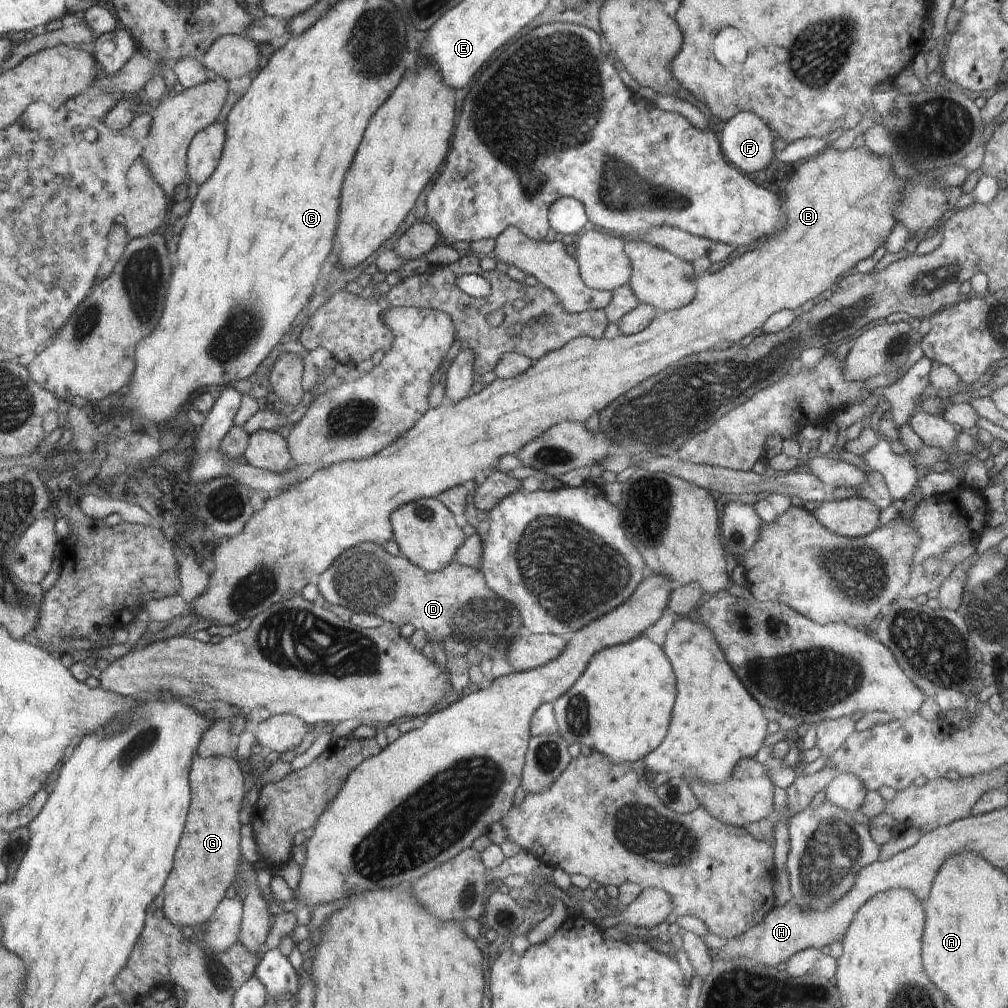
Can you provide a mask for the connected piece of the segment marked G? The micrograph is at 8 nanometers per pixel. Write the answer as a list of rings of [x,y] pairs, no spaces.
[[[196,755],[193,758],[193,764],[190,772],[190,784],[192,785],[192,802],[194,806],[190,806],[190,822],[186,822],[186,834],[182,834],[182,846],[178,846],[178,866],[174,866],[174,874],[170,874],[170,882],[166,882],[166,890],[164,890],[164,903],[162,910],[165,911],[166,918],[170,919],[175,925],[183,927],[194,927],[206,922],[212,918],[214,912],[217,910],[217,906],[220,904],[220,900],[224,898],[224,892],[228,890],[228,886],[232,884],[234,876],[236,876],[236,870],[238,870],[238,864],[240,864],[240,820],[238,820],[238,814],[240,814],[240,808],[242,808],[242,798],[244,798],[244,779],[242,776],[244,772],[241,766],[238,766],[239,762],[236,760],[230,760],[230,757],[223,756],[211,756],[206,757],[203,755]]]

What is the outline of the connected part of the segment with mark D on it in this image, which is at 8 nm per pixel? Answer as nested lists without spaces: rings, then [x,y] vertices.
[[[361,543],[346,550],[321,574],[317,582],[319,594],[338,606],[346,606],[358,613],[370,613],[381,616],[386,623],[396,626],[411,624],[415,630],[425,630],[428,641],[433,640],[435,644],[440,641],[446,642],[446,638],[460,639],[470,646],[480,648],[480,652],[491,655],[493,659],[504,657],[509,642],[514,637],[522,638],[524,630],[521,624],[521,616],[513,604],[498,594],[485,581],[485,575],[480,569],[467,567],[458,561],[446,565],[439,571],[425,571],[418,565],[414,565],[406,557],[392,556],[384,547],[376,543]]]

